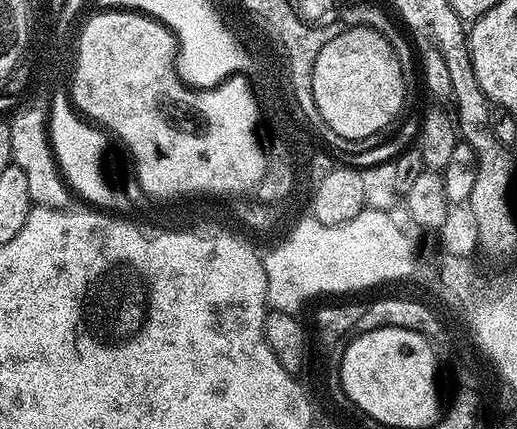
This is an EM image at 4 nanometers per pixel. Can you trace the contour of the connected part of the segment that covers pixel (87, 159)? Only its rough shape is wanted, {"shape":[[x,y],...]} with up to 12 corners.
{"shape":[[67,98],[50,138],[69,188],[108,213],[130,203],[104,172],[105,132]]}

